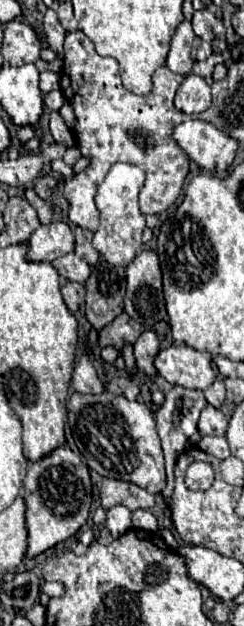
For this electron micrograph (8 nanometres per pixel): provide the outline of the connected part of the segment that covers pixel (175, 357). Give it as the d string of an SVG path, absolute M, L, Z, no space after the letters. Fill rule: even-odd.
M187 345L167 347L155 355L157 373L167 379L171 385L181 385L189 389L207 389L217 371L213 369L211 357L207 353L195 351Z

